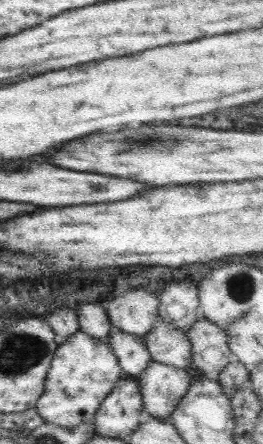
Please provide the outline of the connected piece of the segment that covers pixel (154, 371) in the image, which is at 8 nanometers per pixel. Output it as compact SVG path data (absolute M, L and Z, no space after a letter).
M152 359L138 376L144 415L170 418L188 391L190 378L186 368L164 365Z

